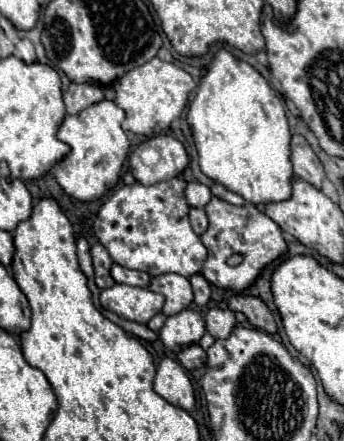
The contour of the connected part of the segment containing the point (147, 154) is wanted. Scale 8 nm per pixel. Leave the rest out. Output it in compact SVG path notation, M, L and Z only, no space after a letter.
M154 136L130 154L130 172L140 184L158 184L176 178L188 166L188 154L182 142L172 136Z

